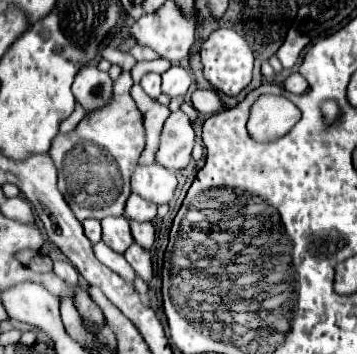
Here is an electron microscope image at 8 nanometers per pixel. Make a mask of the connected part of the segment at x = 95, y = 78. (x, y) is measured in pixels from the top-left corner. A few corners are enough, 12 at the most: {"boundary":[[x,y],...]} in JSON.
{"boundary":[[97,65],[83,67],[73,95],[85,115],[113,99],[113,79]]}

